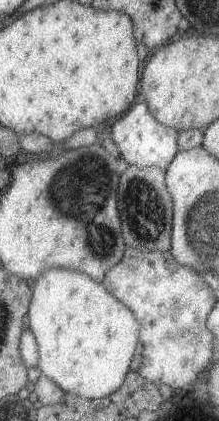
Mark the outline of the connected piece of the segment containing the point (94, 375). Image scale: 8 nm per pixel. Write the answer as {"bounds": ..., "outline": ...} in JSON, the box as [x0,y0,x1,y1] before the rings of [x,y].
{"bounds":[29,268,140,400],"outline":[[[67,268],[48,269],[33,283],[29,327],[38,343],[38,368],[67,394],[90,400],[103,399],[123,385],[137,347],[140,325],[135,314],[127,309],[102,283],[91,276]]]}

